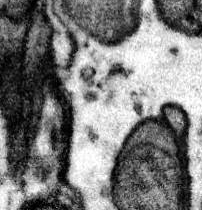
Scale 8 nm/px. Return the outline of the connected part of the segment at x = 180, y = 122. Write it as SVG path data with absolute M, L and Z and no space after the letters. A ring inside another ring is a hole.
M166 106L166 108L164 108L164 120L166 120L168 126L174 130L176 138L182 138L182 136L184 136L184 130L186 130L186 116L184 116L184 112L180 112L178 108Z

